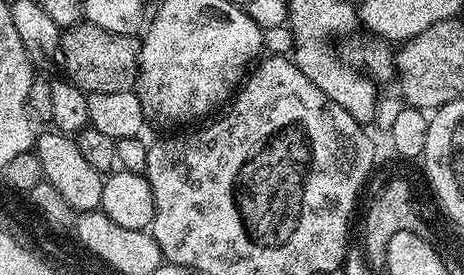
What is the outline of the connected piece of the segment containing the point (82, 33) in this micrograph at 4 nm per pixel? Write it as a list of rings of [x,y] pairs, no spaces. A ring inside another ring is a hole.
[[[81,23],[61,32],[59,56],[64,57],[67,80],[73,81],[83,93],[129,91],[135,86],[140,68],[141,42],[139,36],[114,35],[114,31],[102,31],[102,27]]]

